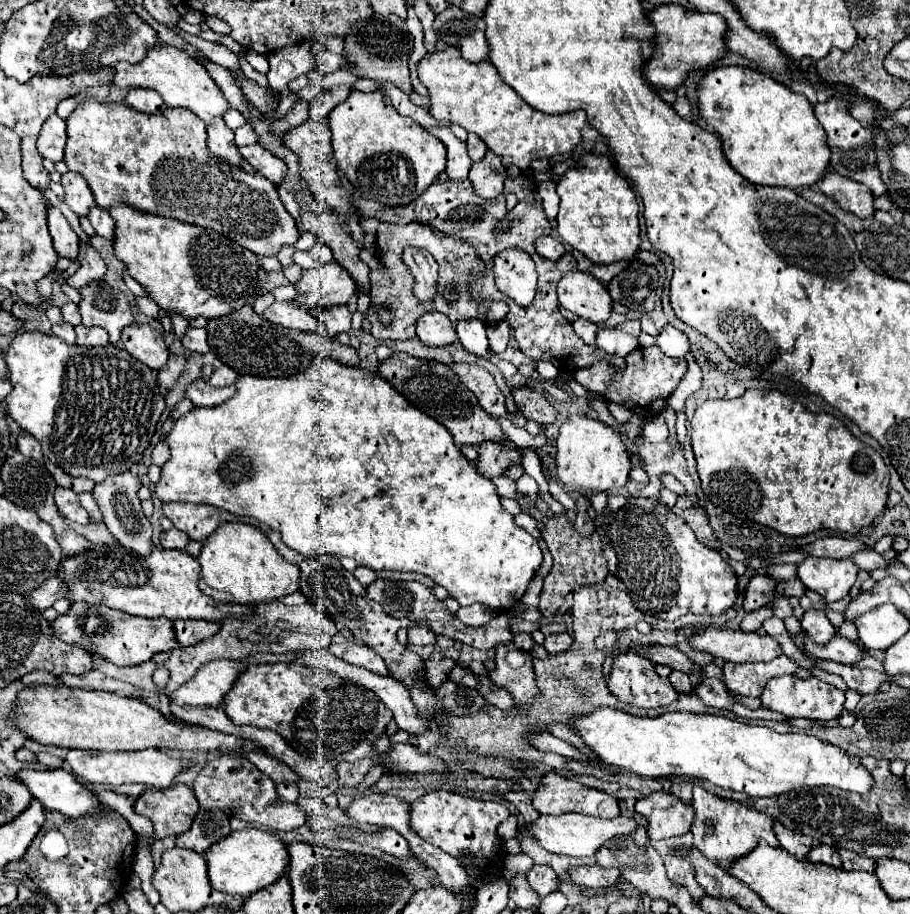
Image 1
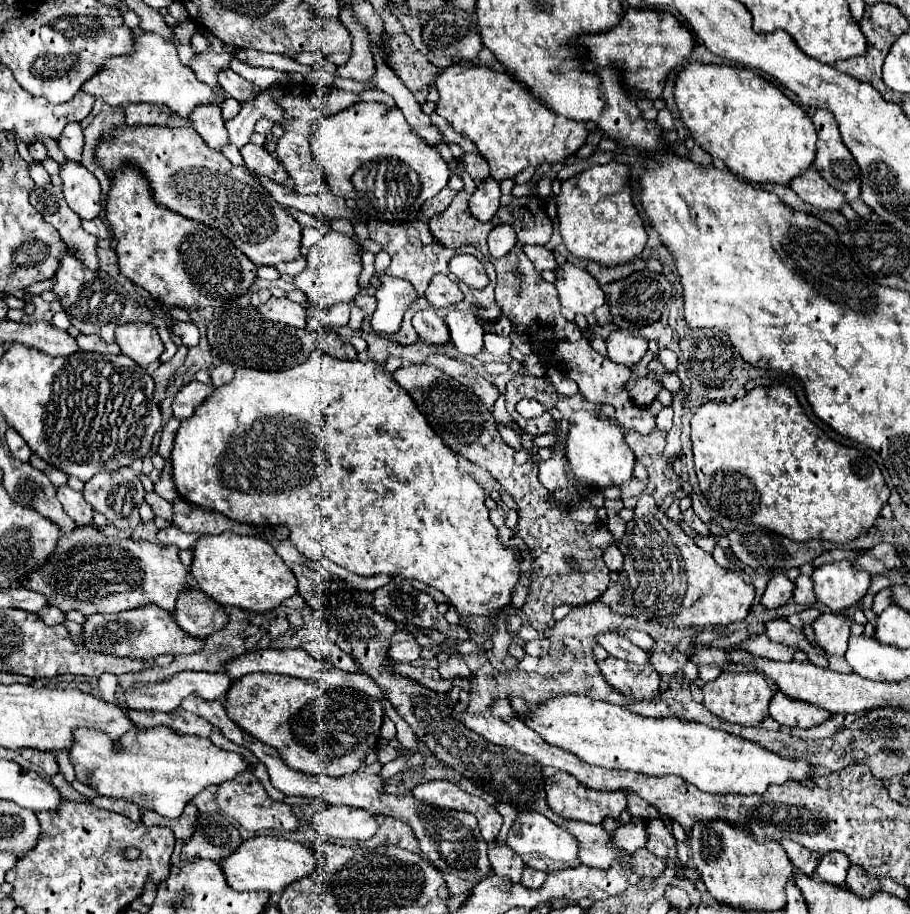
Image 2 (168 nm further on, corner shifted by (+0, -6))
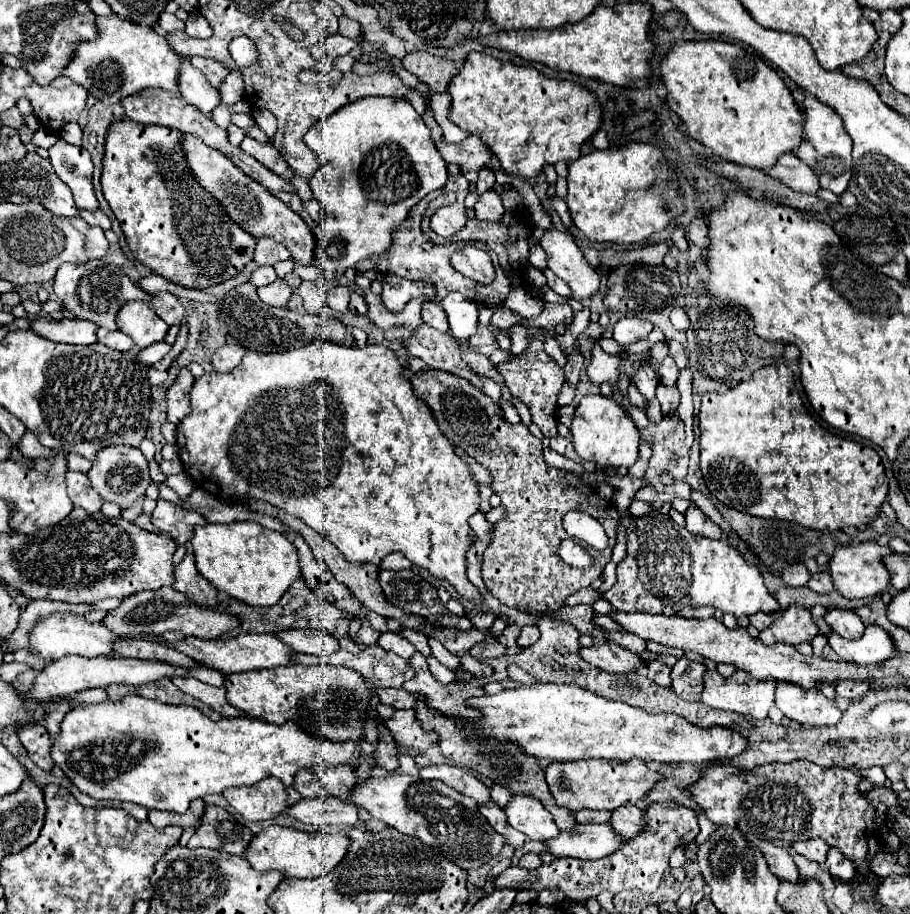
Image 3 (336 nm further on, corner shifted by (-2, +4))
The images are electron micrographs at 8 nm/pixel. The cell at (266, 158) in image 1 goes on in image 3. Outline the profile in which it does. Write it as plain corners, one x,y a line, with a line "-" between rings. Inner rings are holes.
244,137
244,141
240,143
240,149
246,155
260,161
266,169
270,169
276,175
284,175
288,171
288,163
284,163
284,157
276,151
276,147
272,143
258,143
256,139

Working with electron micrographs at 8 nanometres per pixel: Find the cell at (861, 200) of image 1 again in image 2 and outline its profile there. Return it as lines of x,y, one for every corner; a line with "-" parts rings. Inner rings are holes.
808,169
806,173
798,175
792,179
790,187
802,197
802,201
814,205
816,209
826,209
826,211
840,211
842,203
848,203
838,189
834,189
830,183
826,183
816,169

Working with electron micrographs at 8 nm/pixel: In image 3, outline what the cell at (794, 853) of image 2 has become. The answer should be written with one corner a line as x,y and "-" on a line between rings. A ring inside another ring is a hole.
808,839
808,841
794,841
792,849
798,855
804,855
810,861
816,863
824,863
826,861
826,853
828,853
828,843
824,843
824,839

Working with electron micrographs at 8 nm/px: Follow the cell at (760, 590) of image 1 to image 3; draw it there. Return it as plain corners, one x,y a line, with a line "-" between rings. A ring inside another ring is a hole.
802,563
788,565
788,567
782,571
782,581
784,581
784,585
788,585
788,587
806,587
810,577
812,577
812,573
810,573
810,571
806,569
806,565
802,565

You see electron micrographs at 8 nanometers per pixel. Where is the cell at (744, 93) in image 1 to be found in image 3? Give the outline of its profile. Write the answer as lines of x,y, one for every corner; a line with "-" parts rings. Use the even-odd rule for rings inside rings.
676,41
660,61
660,75
666,87
666,105
684,121
686,133
706,145
716,157
746,167
766,169
784,153
790,153
800,143
804,117
790,95
782,77
768,67
756,49
734,41

